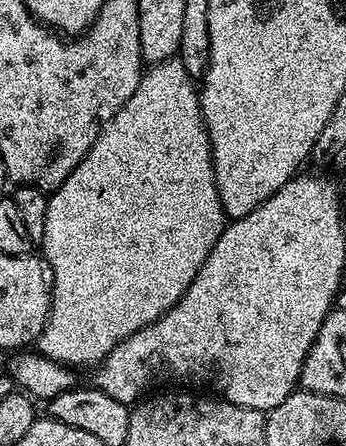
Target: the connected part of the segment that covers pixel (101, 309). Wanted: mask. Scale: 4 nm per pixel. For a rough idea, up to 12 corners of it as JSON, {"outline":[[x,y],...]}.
{"outline":[[152,64],[49,195],[37,342],[95,365],[227,216],[198,84]]}

